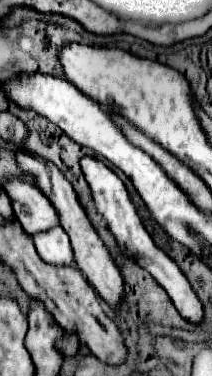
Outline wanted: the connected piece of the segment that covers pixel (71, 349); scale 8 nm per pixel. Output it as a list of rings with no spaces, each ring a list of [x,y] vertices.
[[[65,335],[65,339],[59,341],[57,347],[59,347],[59,351],[61,351],[65,357],[69,357],[69,355],[75,355],[77,345],[79,345],[79,339],[77,339],[75,335]]]

